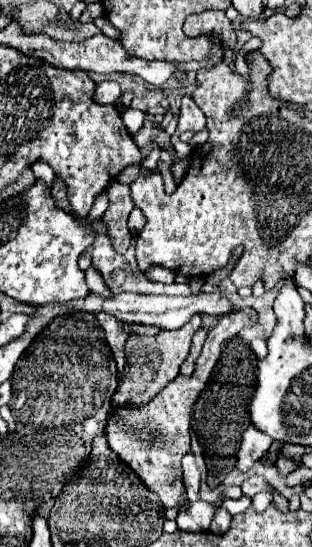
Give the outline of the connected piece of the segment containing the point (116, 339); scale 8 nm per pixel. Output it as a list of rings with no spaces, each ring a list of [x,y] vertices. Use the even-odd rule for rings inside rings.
[[[98,313],[96,317],[98,317],[98,321],[100,321],[102,329],[104,329],[106,341],[108,341],[108,345],[110,345],[110,349],[112,349],[114,359],[116,359],[118,373],[122,375],[122,371],[124,371],[124,361],[126,361],[126,357],[124,357],[124,343],[126,343],[126,339],[130,337],[130,333],[124,331],[124,325],[126,325],[126,323],[124,323],[124,321],[116,321],[112,315],[106,315],[106,313]]]

